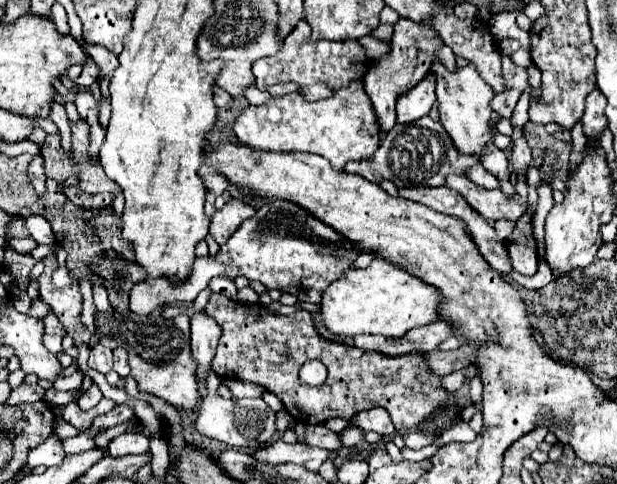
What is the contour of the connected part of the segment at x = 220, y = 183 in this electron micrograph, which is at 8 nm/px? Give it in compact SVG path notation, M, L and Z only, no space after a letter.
M203 163L203 167L199 169L199 175L201 175L201 179L203 179L203 183L205 183L205 189L207 189L205 213L211 218L211 215L216 211L216 208L213 207L213 201L215 201L219 195L223 195L223 193L227 191L229 183L227 183L227 179L225 179L223 175L215 173L213 167L209 167L209 165L205 165L205 163Z

